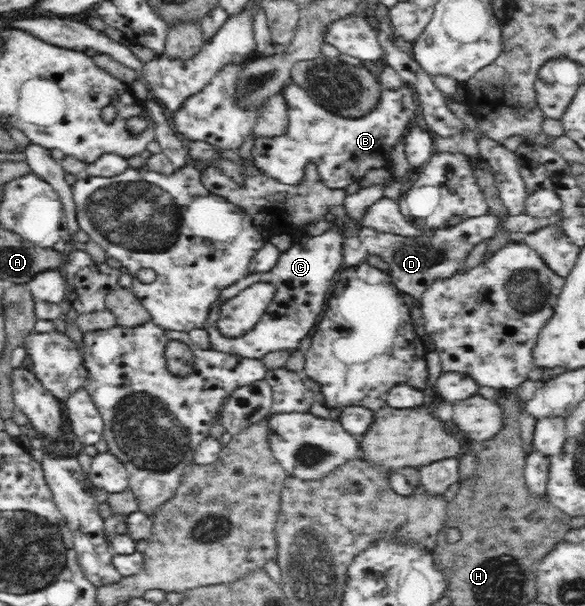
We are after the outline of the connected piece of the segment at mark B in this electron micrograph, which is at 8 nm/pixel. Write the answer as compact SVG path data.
M289 82L282 90L288 106L287 124L285 132L275 138L255 138L255 144L251 150L250 162L266 179L275 180L277 183L288 186L300 186L306 181L304 178L304 168L307 163L315 163L320 171L321 183L331 190L344 190L354 181L361 180L369 170L377 168L391 169L391 156L393 148L403 142L403 138L409 134L411 122L421 116L420 105L416 98L414 89L403 83L398 89L382 89L379 94L377 106L360 118L347 118L327 111L307 93L307 90Z

